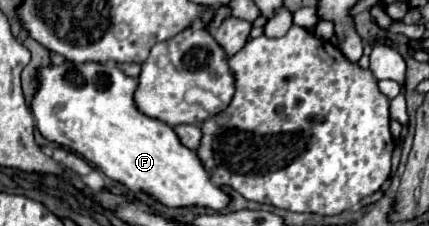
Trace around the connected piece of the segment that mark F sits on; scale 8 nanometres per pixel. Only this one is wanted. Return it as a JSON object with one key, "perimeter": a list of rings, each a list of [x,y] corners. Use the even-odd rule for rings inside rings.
{"perimeter":[[[66,62],[62,66],[50,66],[40,70],[38,80],[40,80],[40,90],[32,102],[32,114],[36,118],[36,126],[40,134],[46,140],[56,142],[62,148],[68,148],[80,154],[84,160],[98,166],[110,180],[124,184],[132,192],[148,194],[166,208],[198,206],[198,208],[210,208],[210,210],[224,210],[232,202],[230,194],[212,182],[212,176],[200,162],[198,154],[186,148],[166,122],[150,118],[138,110],[134,102],[138,80],[122,74],[116,68],[116,64]]]}

